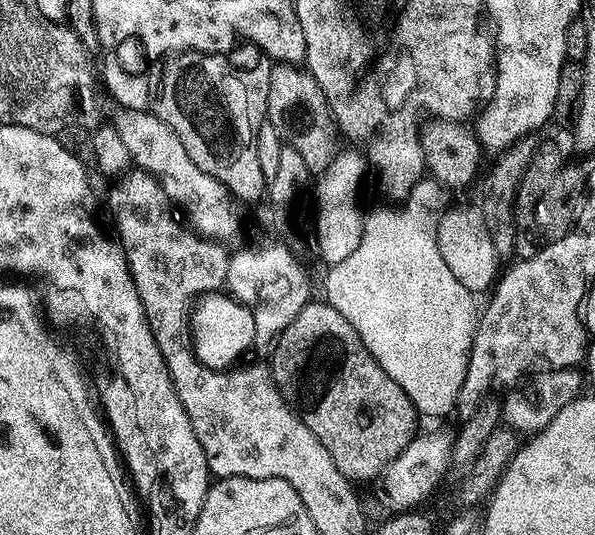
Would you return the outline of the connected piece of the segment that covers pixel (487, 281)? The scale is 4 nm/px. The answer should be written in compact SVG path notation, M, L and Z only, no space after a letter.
M454 202L442 212L438 218L436 246L440 250L440 258L444 258L448 270L452 270L460 286L475 294L481 294L495 283L500 272L500 267L498 268L500 258L496 254L496 246L492 246L488 226L484 226L482 210L477 203L455 204Z

